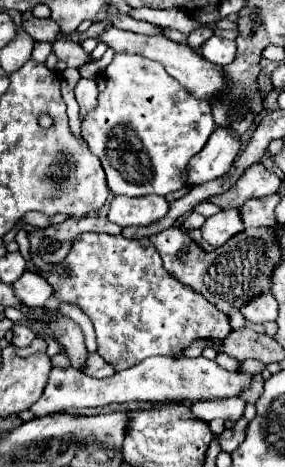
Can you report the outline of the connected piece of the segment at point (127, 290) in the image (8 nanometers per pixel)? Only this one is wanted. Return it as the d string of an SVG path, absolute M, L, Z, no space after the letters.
M89 232L73 242L73 248L63 264L71 268L71 276L65 278L59 274L49 274L45 270L41 270L41 274L53 286L55 296L59 300L77 304L85 310L85 314L91 318L95 326L97 352L111 366L117 364L117 370L131 368L149 356L165 356L165 354L175 356L197 338L221 338L227 336L225 332L231 332L229 318L223 312L219 312L213 304L209 304L199 292L183 286L179 280L167 274L167 270L163 270L159 252L155 250L149 238L127 240L123 236Z

